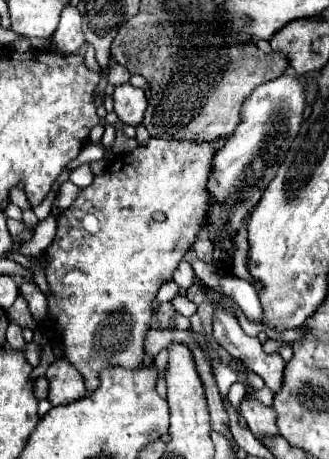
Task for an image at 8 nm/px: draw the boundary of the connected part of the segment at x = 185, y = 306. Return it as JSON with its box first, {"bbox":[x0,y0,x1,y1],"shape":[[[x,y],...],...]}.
{"bbox":[171,295,197,317],"shape":[[[180,295],[174,297],[174,299],[171,301],[171,304],[176,312],[186,317],[191,317],[197,310],[197,306],[194,303],[189,301],[187,297]]]}

